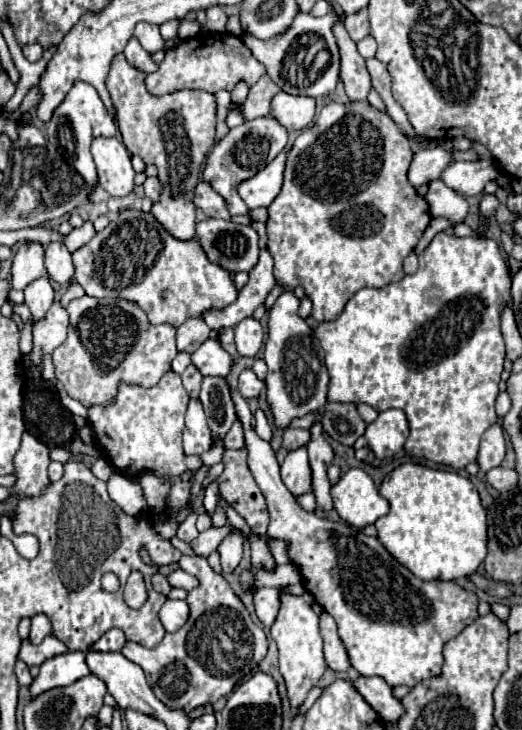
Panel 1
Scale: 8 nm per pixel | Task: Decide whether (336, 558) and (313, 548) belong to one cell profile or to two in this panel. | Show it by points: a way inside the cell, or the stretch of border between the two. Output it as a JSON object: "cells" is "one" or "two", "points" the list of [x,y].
{"cells":"one","points":[[324,552]]}

